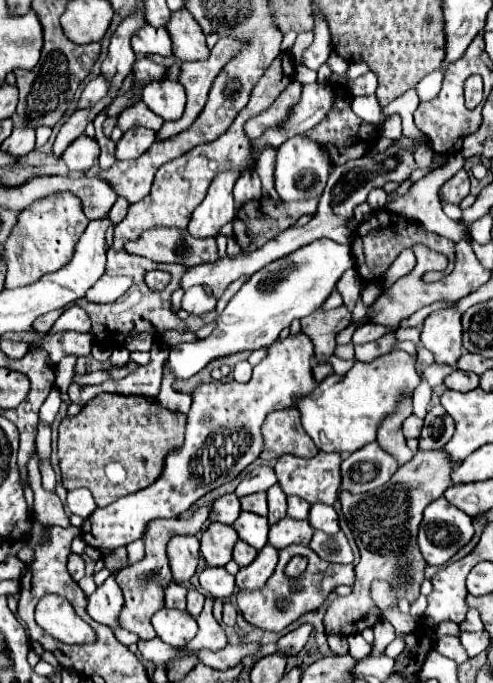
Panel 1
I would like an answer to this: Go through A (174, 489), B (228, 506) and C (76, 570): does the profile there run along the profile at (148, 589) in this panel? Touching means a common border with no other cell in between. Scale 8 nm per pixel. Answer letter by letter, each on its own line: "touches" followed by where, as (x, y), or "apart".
A: touches (158, 518)
B: touches (209, 510)
C: apart

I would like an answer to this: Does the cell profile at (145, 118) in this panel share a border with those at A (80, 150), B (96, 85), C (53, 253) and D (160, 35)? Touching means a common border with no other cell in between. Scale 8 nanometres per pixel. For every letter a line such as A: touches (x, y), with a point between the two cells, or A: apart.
A: apart
B: apart
C: apart
D: apart

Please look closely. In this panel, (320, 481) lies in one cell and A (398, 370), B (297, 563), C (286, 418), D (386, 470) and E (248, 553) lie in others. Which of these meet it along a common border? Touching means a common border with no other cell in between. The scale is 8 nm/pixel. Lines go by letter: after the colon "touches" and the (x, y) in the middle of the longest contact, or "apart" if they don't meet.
A: touches (328, 452)
B: apart
C: touches (298, 455)
D: touches (340, 475)
E: apart

